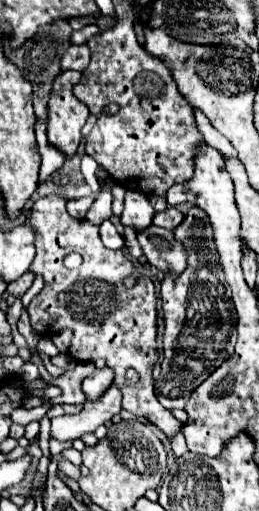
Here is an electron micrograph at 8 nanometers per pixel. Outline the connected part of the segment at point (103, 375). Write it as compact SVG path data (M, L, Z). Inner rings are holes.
M108 367L94 369L94 373L90 373L82 381L82 389L88 395L88 401L96 401L110 385L112 385L112 369L108 369Z

